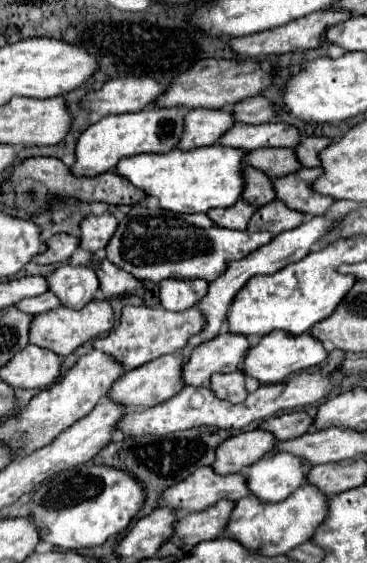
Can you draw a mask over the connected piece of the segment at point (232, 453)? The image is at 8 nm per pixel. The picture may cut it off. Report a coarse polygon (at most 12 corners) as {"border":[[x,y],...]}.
{"border":[[249,430],[227,438],[215,472],[245,472],[275,450],[275,436]]}

